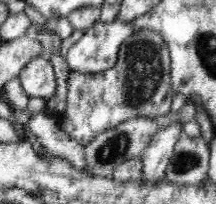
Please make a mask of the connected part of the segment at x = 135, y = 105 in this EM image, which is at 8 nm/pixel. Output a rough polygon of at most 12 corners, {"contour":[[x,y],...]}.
{"contour":[[138,30],[114,66],[72,72],[59,127],[86,146],[171,111],[166,41]]}

